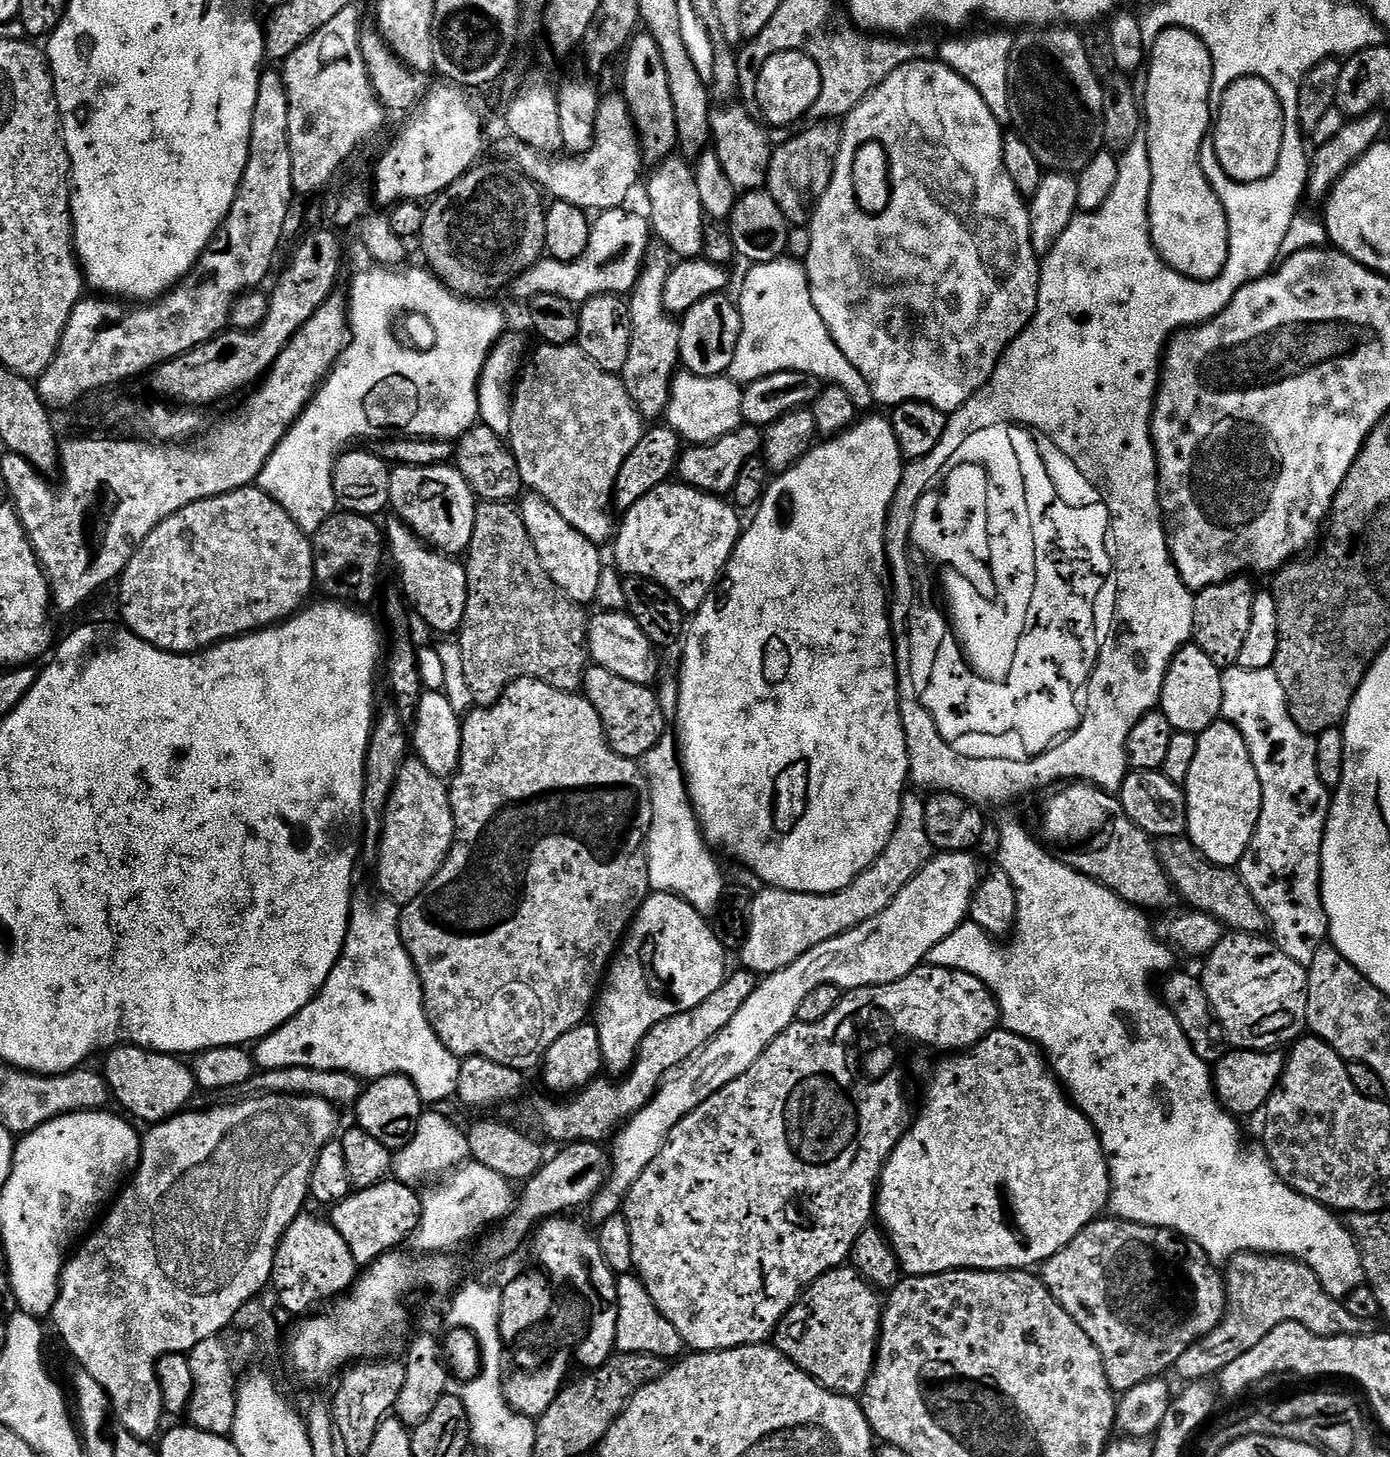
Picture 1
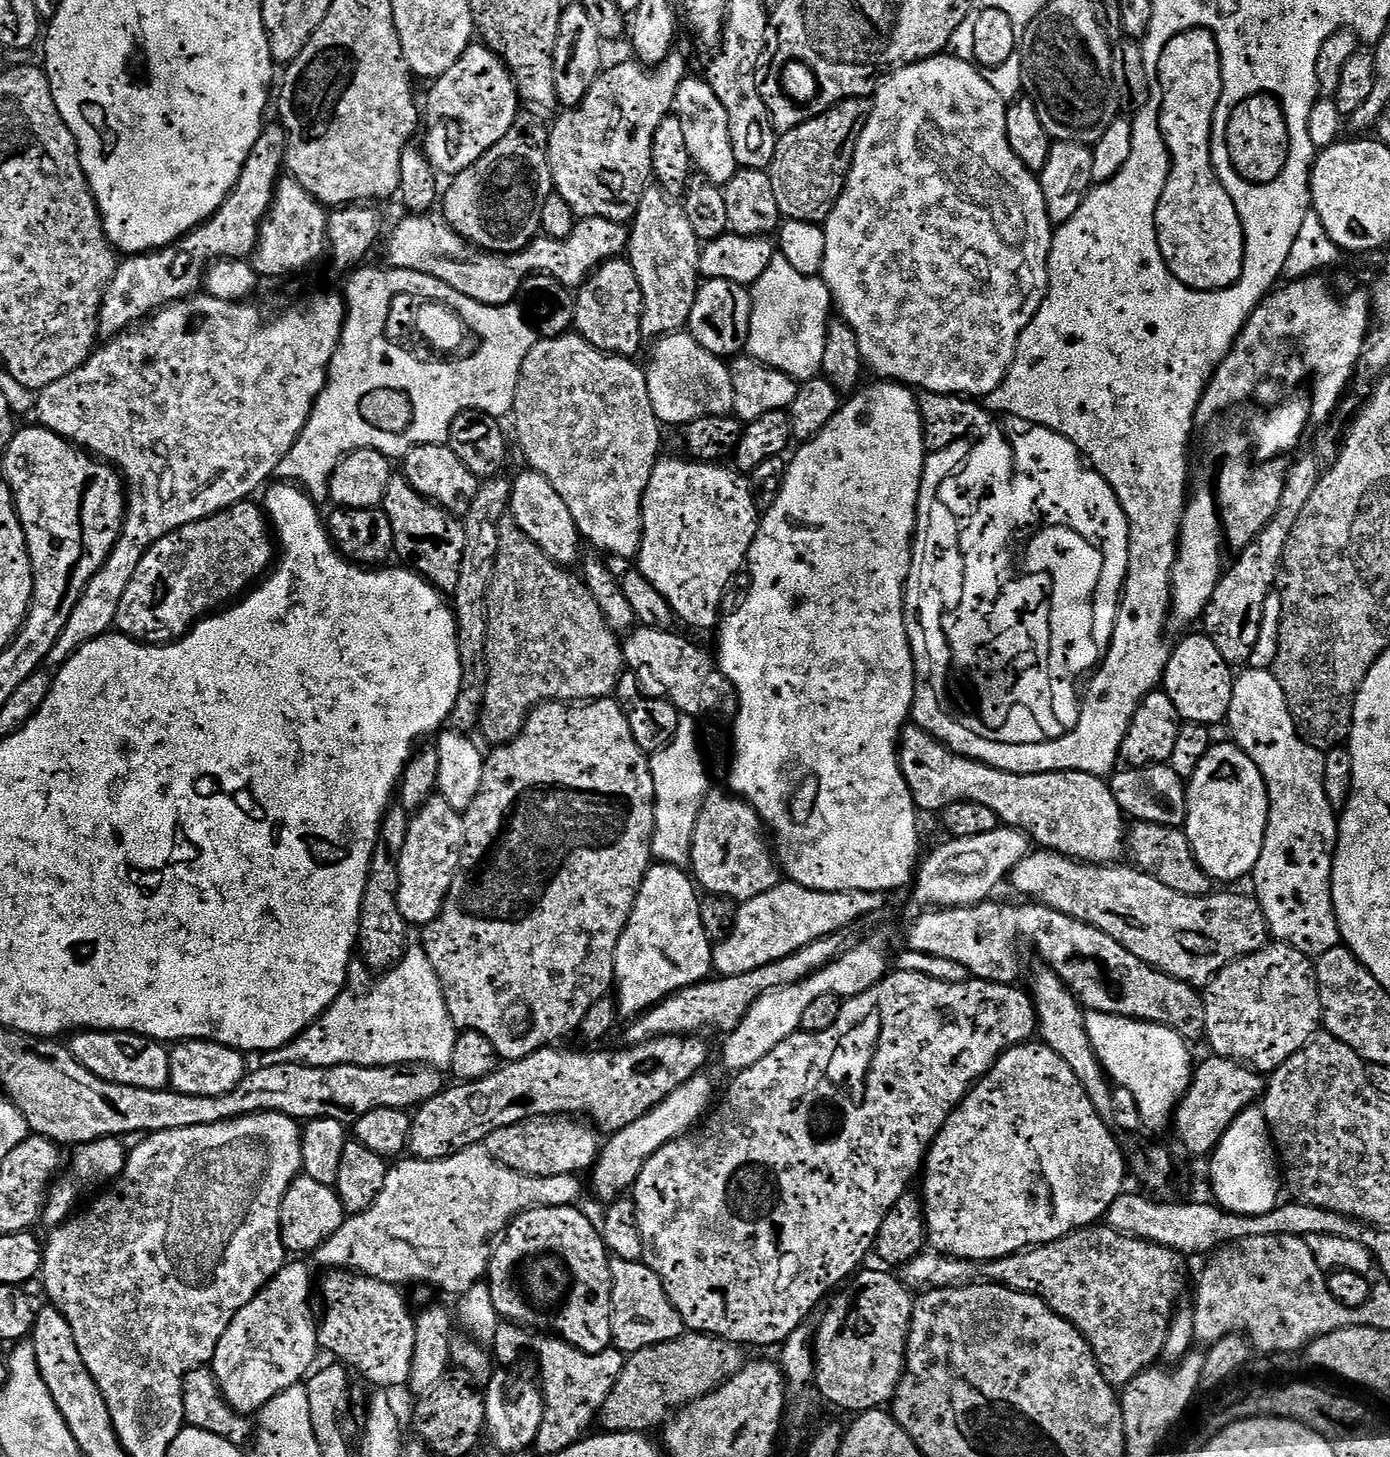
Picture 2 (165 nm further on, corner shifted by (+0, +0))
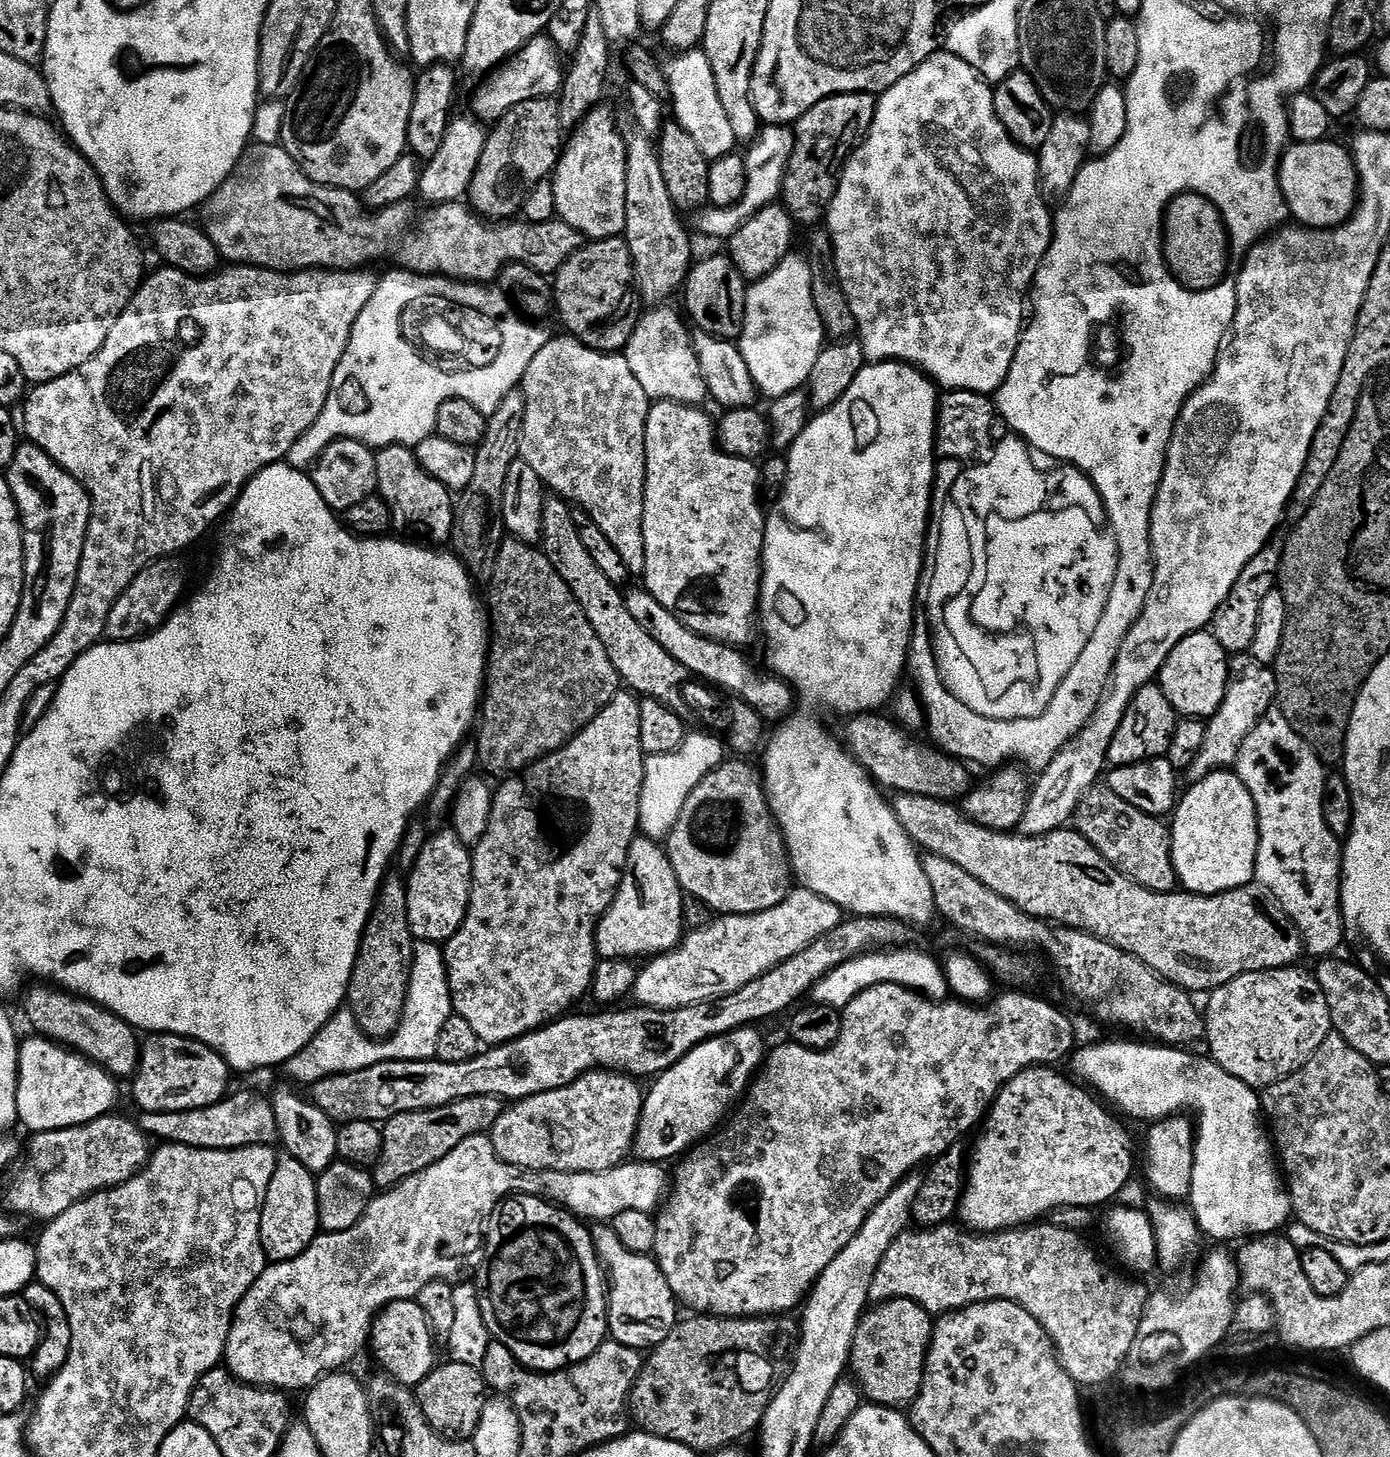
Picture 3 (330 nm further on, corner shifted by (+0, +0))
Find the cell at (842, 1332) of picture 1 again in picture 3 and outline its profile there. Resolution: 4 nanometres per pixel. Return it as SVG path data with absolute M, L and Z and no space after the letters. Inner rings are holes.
M886 1300L860 1317L852 1343L850 1372L871 1403L904 1410L915 1402L924 1381L933 1327L930 1313L912 1300Z

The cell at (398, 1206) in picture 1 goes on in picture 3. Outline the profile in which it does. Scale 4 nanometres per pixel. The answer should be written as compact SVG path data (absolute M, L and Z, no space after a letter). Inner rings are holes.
M288 1152L279 1153L274 1170L274 1177L270 1180L267 1197L264 1200L262 1222L260 1223L260 1237L262 1246L267 1255L269 1263L280 1263L290 1261L298 1254L304 1253L313 1243L320 1232L320 1219L318 1218L318 1198L315 1175L306 1170L304 1166Z

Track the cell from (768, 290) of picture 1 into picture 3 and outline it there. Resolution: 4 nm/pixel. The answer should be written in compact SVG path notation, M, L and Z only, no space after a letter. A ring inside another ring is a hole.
M789 254L771 274L747 289L744 328L738 337L740 353L750 366L757 393L773 401L807 385L814 362L826 347L824 323L814 306L812 266L803 255L796 255Z

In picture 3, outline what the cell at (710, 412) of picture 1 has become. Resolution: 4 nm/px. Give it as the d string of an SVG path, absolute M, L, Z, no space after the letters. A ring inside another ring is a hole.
M656 306L636 321L636 329L630 338L626 355L630 362L630 370L634 370L634 378L638 378L642 390L646 390L649 401L673 400L679 404L703 405L709 399L708 387L702 378L702 370L698 366L698 354L694 354L690 328L684 325L685 317L675 312L672 306Z

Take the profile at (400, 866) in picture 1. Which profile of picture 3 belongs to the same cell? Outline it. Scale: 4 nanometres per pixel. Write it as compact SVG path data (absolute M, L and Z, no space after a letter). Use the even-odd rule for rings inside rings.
M451 830L429 835L417 862L406 876L408 885L408 917L410 930L417 941L443 945L462 926L468 914L468 903L472 897L472 852Z

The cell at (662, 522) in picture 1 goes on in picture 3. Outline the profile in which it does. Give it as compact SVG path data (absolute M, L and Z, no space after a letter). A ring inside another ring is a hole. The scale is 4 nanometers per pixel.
M657 400L648 409L643 587L699 636L729 646L745 646L758 636L766 519L765 509L760 509L760 476L753 461L731 456L718 447L717 425L704 410L673 400Z

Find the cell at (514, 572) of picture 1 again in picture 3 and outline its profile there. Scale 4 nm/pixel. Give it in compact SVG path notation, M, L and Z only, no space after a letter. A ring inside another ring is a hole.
M515 538L505 539L500 547L496 549L494 563L492 564L492 579L487 588L488 600L486 596L486 604L490 609L490 647L488 650L486 683L482 693L482 711L478 716L480 760L484 763L485 770L489 772L489 774L487 773L489 777L508 778L513 774L523 773L531 768L537 760L544 759L551 752L560 751L568 741L573 740L621 692L622 681L618 670L614 670L614 662L610 662L610 654L606 654L606 646L602 646L602 638L598 638L598 634L594 634L594 626L590 626L582 606L578 606L578 598L574 598L570 586L566 586L566 582L562 582L558 570L554 570L554 566L539 547L524 544L521 540Z

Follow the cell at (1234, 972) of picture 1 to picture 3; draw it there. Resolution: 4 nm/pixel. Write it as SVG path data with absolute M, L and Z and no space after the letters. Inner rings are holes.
M1299 967L1275 968L1274 970L1266 970L1265 972L1247 972L1238 978L1234 978L1230 982L1226 982L1221 988L1212 989L1207 997L1208 1009L1203 1009L1204 1031L1206 1033L1206 1045L1210 1051L1210 1056L1216 1061L1218 1066L1226 1070L1226 1073L1232 1074L1234 1078L1241 1079L1246 1086L1255 1090L1263 1090L1268 1088L1274 1082L1278 1082L1282 1078L1286 1078L1290 1074L1294 1074L1303 1066L1307 1060L1314 1054L1314 1050L1318 1050L1318 1046L1322 1046L1322 1042L1326 1042L1326 1038L1333 1035L1332 1019L1330 1018L1330 1006L1326 1002L1326 994L1322 994L1322 990L1318 986L1315 975L1299 972Z

